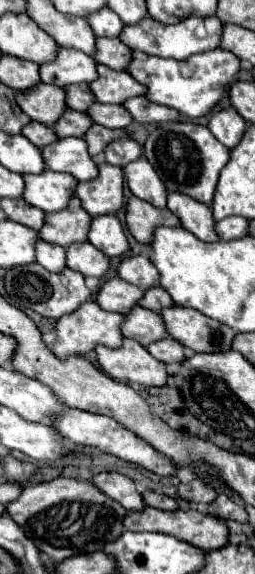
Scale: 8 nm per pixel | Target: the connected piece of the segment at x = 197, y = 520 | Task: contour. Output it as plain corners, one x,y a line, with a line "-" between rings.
145,505
141,511
131,511
125,515
123,519
123,527
129,531
157,531
157,533
165,533
165,535
173,535
175,539
183,539
189,545
203,549
203,551
211,551
211,549
219,549
225,545
227,541
227,527
219,517
211,517
205,513
199,513
195,509
177,509
177,511
161,511
155,507

